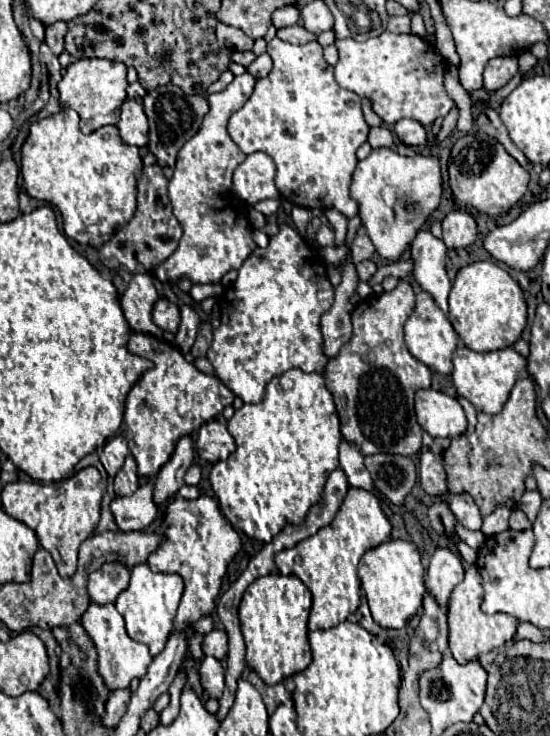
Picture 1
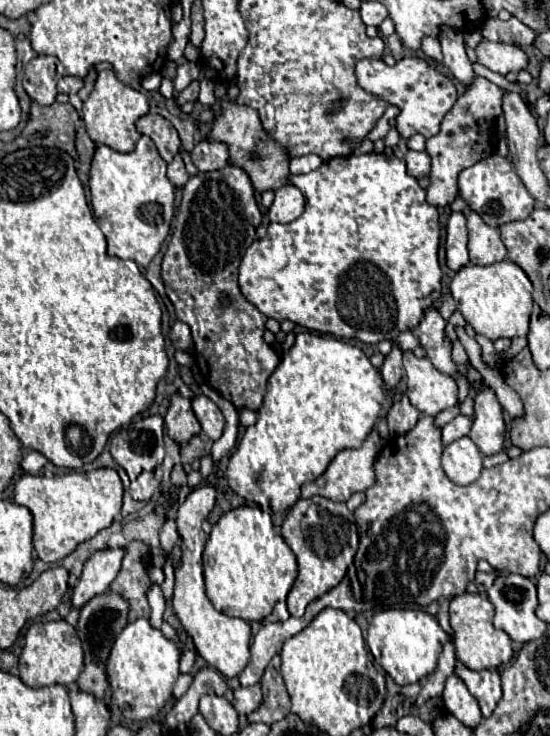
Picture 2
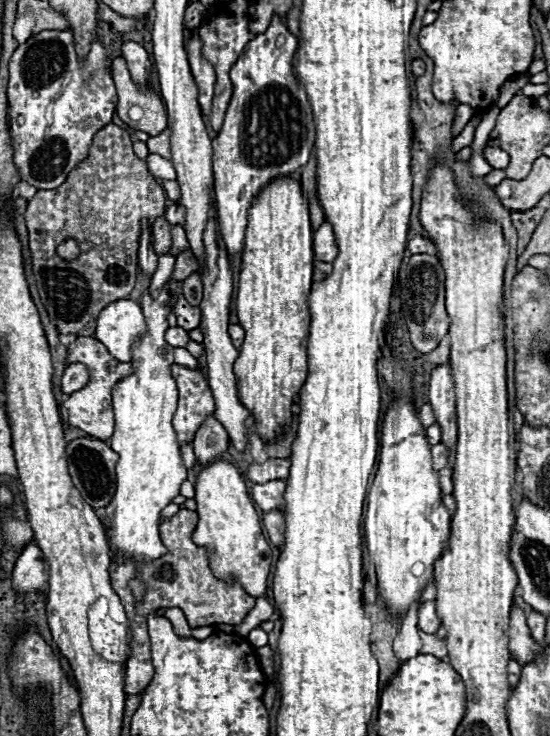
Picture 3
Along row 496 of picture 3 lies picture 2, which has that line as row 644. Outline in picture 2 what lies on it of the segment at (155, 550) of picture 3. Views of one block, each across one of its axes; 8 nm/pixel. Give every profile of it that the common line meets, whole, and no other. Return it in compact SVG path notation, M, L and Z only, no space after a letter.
M138 618L128 624L118 638L108 656L106 674L112 690L112 698L128 720L150 720L154 718L170 700L172 700L172 684L178 678L180 654L174 642L166 640L164 634L150 626L146 618Z

